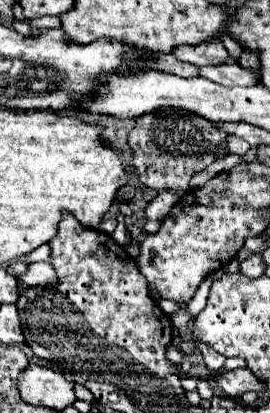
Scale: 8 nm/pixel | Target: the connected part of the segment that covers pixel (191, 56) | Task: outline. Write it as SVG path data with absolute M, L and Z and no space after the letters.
M206 40L206 42L200 42L200 44L194 44L194 46L180 46L180 48L174 48L172 52L178 60L182 62L188 62L188 64L194 64L194 66L210 66L210 64L222 64L226 62L230 56L226 52L226 48L222 46L220 40Z

